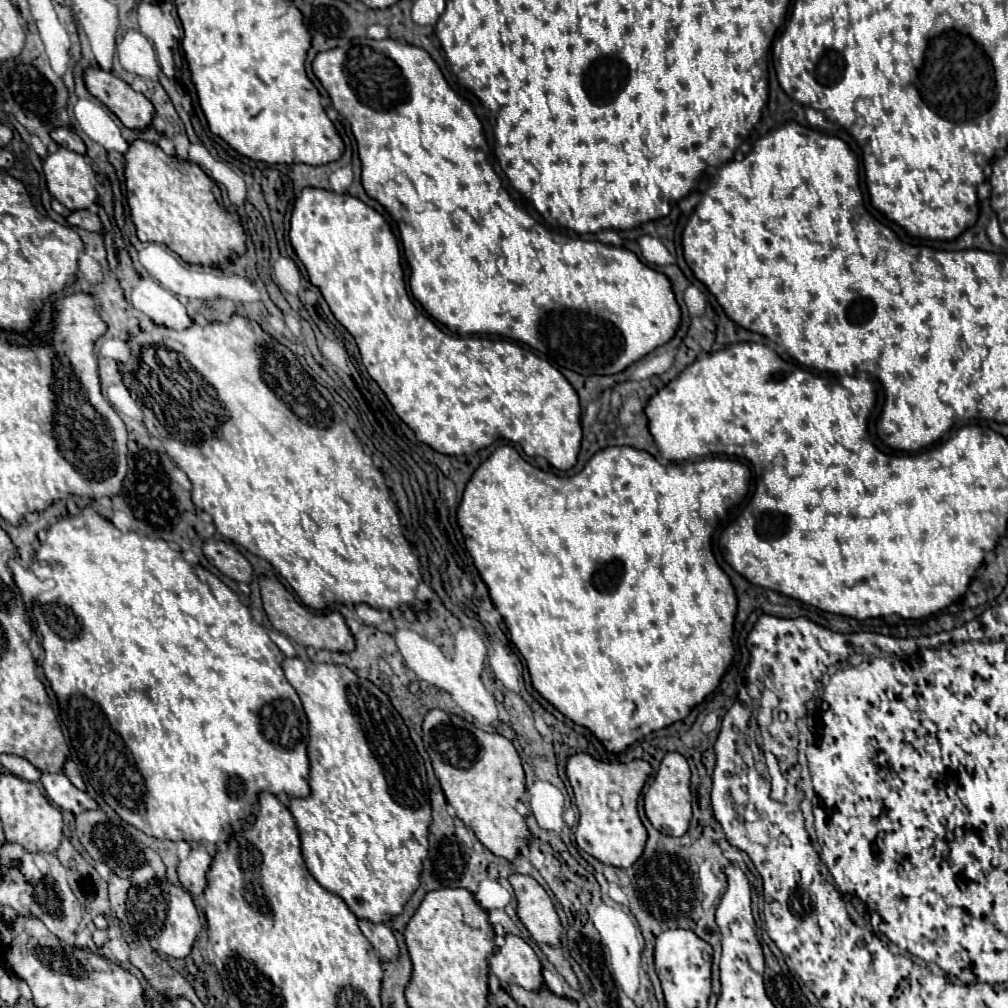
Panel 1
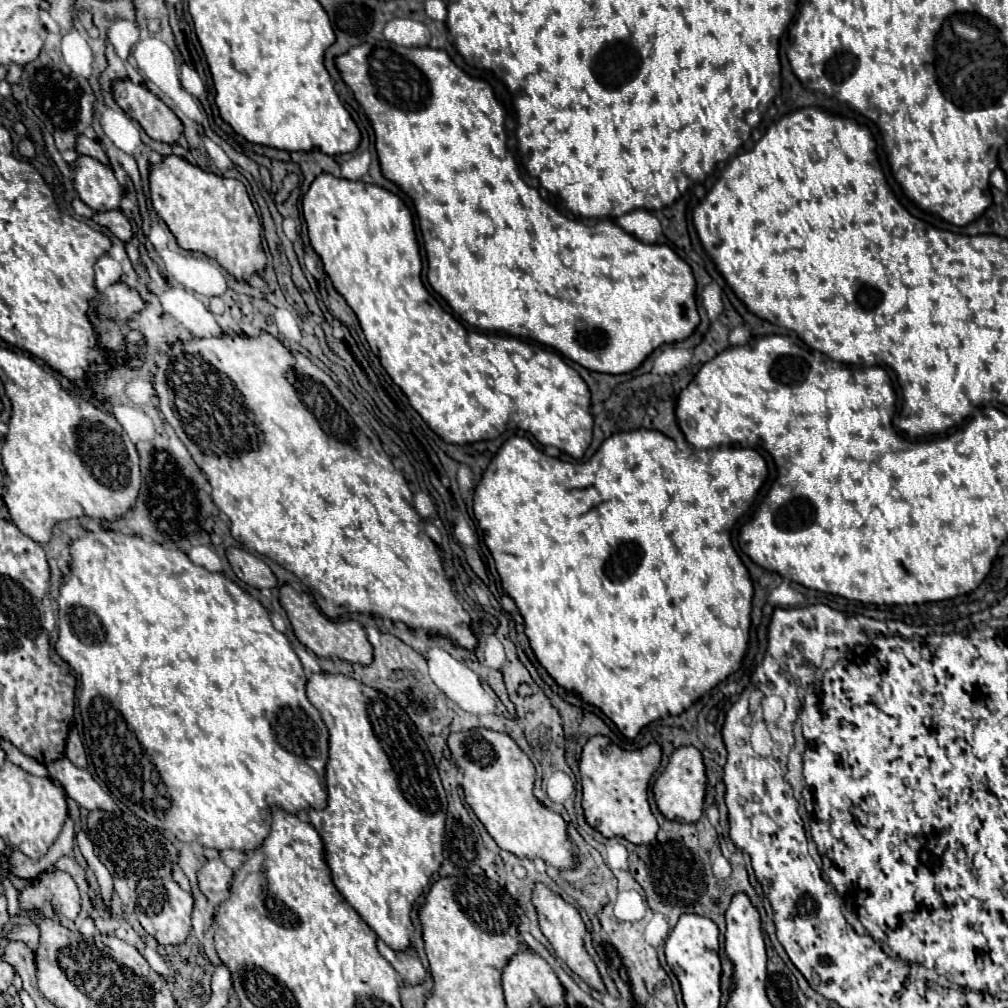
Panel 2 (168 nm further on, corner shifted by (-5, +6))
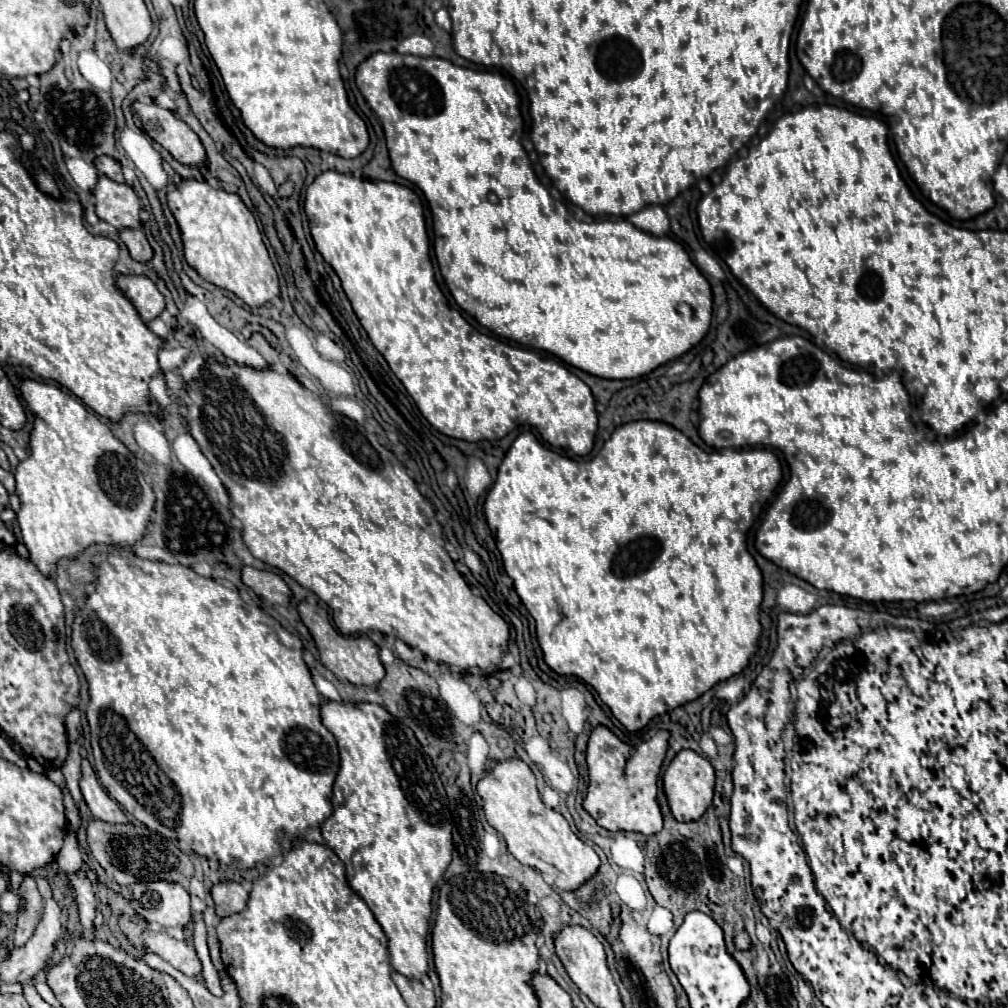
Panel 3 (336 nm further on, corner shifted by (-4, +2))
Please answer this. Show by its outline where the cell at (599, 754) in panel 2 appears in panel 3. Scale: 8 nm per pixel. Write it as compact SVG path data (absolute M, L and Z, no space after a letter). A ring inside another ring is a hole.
M596 726L588 740L588 774L590 786L584 798L584 810L596 820L598 826L616 832L642 832L654 834L662 830L662 812L658 806L658 774L668 750L670 732L658 730L650 740L640 746L630 746L618 740L606 726Z

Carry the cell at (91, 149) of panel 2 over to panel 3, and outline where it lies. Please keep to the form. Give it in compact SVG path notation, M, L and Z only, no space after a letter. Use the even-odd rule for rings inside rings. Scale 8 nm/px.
M102 156L96 160L96 168L100 174L108 176L110 180L116 180L116 182L126 182L124 176L122 176L122 168L120 164L114 160L114 158L108 158L108 156Z

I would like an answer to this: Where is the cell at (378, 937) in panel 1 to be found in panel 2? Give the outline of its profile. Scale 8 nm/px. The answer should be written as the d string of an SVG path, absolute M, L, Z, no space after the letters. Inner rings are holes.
M381 938L377 940L377 948L379 948L381 956L399 972L399 976L405 984L417 984L425 978L425 970L423 970L421 962L419 962L419 956L413 948L393 950Z

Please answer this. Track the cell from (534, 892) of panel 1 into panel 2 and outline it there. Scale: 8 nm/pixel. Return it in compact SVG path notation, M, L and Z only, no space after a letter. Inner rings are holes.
M535 882L533 884L533 908L537 910L537 916L539 916L539 928L541 932L545 934L545 938L549 940L549 944L555 948L557 956L575 972L579 974L591 988L599 990L599 992L605 992L605 986L603 986L603 980L591 960L591 956L587 954L587 950L583 948L583 936L585 936L585 924L579 916L579 912L567 904L559 894L555 894L547 884L543 882Z

